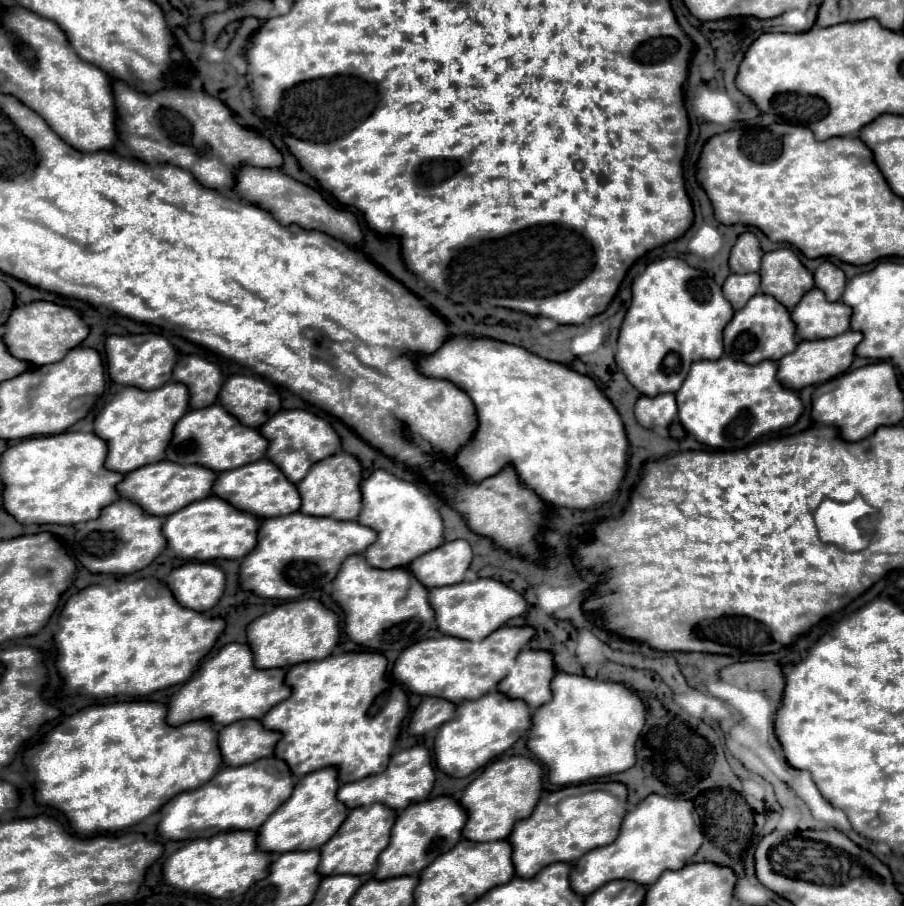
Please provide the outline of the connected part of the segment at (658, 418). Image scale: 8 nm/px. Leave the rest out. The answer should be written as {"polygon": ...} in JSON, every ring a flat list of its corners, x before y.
{"polygon":[[659,394,655,398,641,396,635,402,635,418,645,428,667,428,677,418,677,404,673,404,673,394]]}

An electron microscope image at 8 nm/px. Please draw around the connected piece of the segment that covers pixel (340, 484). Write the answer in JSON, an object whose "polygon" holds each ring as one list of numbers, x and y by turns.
{"polygon":[[347,452,333,454,315,462,307,476,297,484,301,496,301,512,309,516,325,516,335,520,357,520,357,512,361,512,361,492,357,492,361,484,361,464,355,456]]}

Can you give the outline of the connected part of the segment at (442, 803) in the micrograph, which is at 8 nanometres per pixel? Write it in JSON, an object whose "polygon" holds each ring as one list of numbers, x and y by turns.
{"polygon":[[447,796,411,804,395,820,389,846,379,854,373,878,387,880,397,876,417,876,417,872,421,872,421,868,425,868,429,860,435,860,437,856,441,856,441,852,449,852,449,848,457,846,457,842,461,840,463,826,465,812,461,812,461,808,457,808,457,802]]}

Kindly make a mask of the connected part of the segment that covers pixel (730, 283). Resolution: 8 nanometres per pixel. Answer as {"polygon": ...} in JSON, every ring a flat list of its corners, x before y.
{"polygon":[[751,272,751,274,729,274,727,280,723,282,723,296,731,302,733,310,741,308,749,296,755,296,759,292,759,282,761,278]]}

